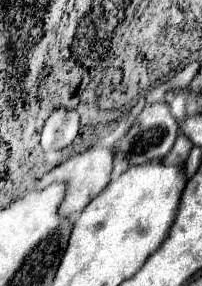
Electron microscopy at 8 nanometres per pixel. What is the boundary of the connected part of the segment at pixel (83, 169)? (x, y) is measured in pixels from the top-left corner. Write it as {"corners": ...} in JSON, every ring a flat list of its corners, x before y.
{"corners":[[89,148,81,154,71,156,69,160,65,160,61,166,53,168,49,174,45,174,39,180,39,188,45,188,53,182,65,182,67,184,67,192,65,198,59,206,59,214,63,214,65,218,73,218,77,216,99,192,103,192,103,188,109,184,109,174,111,174,111,166,113,166,113,152,109,148]]}

